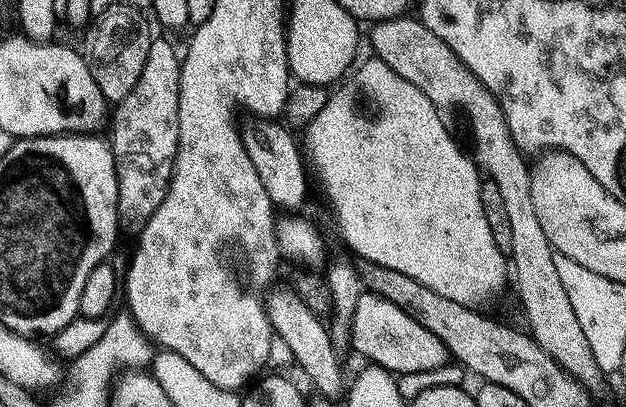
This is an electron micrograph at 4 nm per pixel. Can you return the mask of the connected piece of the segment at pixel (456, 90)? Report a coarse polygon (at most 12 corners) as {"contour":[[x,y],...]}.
{"contour":[[415,16],[375,60],[468,132],[498,185],[530,336],[585,389],[605,374],[570,307],[500,99]]}

